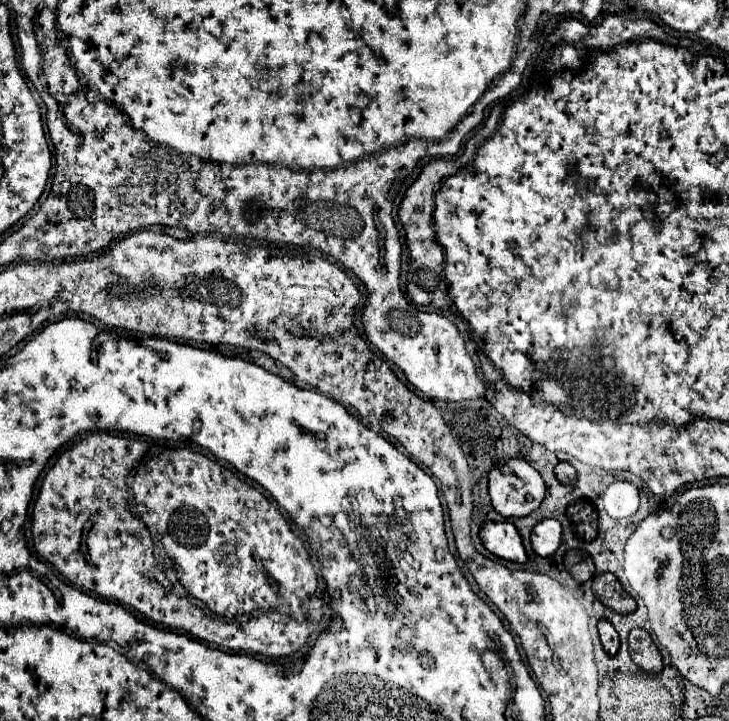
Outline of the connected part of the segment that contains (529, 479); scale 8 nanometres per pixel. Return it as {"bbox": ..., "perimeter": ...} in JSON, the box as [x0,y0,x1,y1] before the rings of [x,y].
{"bbox":[489,459,545,517],"perimeter":[[[509,459],[507,471],[493,469],[489,473],[489,495],[503,517],[527,517],[541,505],[545,483],[523,459]]]}

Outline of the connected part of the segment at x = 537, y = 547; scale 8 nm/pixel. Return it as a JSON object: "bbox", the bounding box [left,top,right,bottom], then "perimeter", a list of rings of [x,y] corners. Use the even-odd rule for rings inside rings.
{"bbox":[533,519,561,557],"perimeter":[[[543,519],[533,527],[533,551],[541,557],[551,557],[561,545],[561,523],[557,519]]]}

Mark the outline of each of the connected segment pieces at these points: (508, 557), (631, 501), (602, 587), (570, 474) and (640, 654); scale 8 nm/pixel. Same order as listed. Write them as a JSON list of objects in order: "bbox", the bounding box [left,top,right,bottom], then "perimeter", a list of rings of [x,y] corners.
[{"bbox":[479,521,527,563],"perimeter":[[[503,521],[503,523],[487,523],[481,533],[479,533],[483,545],[487,551],[493,555],[505,559],[505,561],[515,561],[515,563],[527,563],[527,553],[523,549],[523,541],[519,531],[515,529],[513,523]]]},{"bbox":[603,481,639,519],"perimeter":[[[617,481],[607,487],[603,501],[609,517],[625,519],[635,515],[635,511],[639,509],[639,489],[633,483]]]},{"bbox":[593,573,637,615],"perimeter":[[[613,573],[595,575],[593,577],[593,593],[603,605],[611,607],[613,611],[617,611],[621,615],[633,613],[637,607],[635,599],[621,587],[621,583],[617,581],[617,577]]]},{"bbox":[555,463,577,483],"perimeter":[[[559,463],[559,465],[555,467],[555,475],[557,475],[557,479],[559,479],[561,483],[571,483],[571,481],[577,479],[577,471],[573,469],[571,463]]]},{"bbox":[629,629,663,673],"perimeter":[[[633,629],[629,633],[631,659],[647,673],[659,673],[663,669],[661,653],[645,629]]]}]

